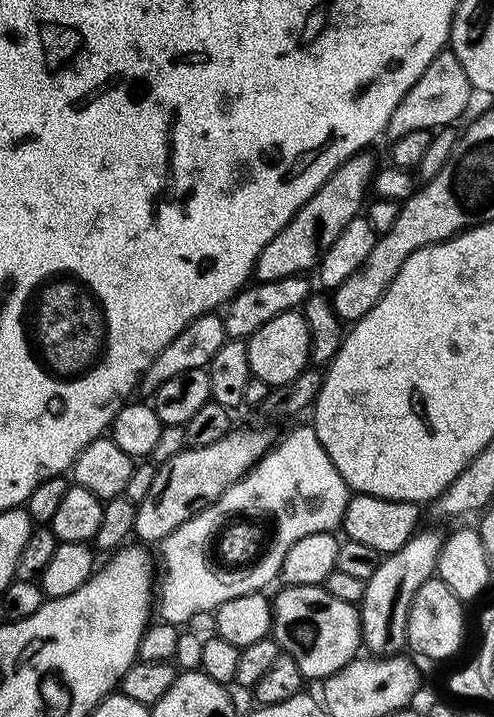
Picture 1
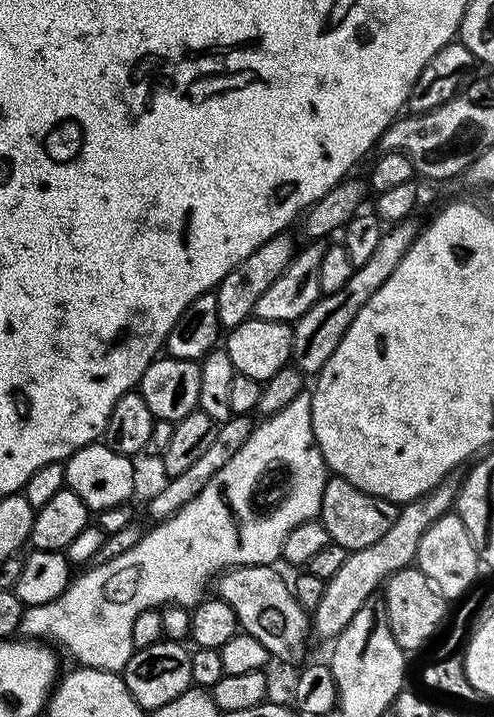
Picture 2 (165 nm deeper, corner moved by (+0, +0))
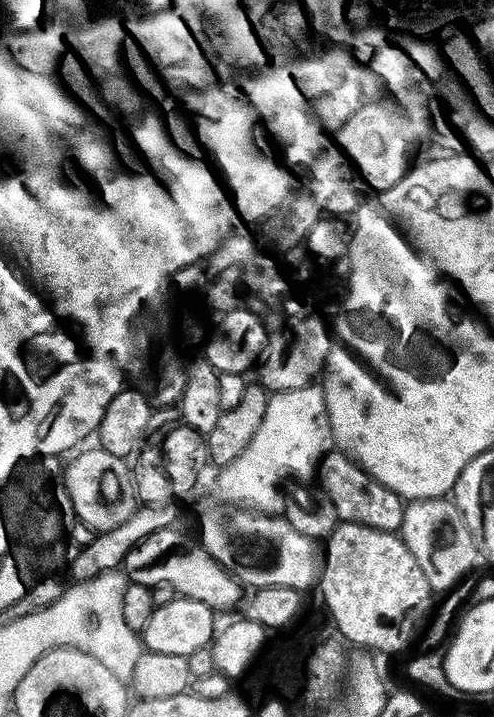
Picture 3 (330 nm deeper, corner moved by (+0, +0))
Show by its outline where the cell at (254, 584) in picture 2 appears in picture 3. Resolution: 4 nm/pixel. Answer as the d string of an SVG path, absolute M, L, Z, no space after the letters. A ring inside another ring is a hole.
M174 526L153 533L148 539L133 547L123 558L120 566L131 583L151 588L160 585L170 586L177 595L204 602L215 612L228 610L240 600L240 581L217 564L208 551L199 544L194 544L193 539L191 542Z

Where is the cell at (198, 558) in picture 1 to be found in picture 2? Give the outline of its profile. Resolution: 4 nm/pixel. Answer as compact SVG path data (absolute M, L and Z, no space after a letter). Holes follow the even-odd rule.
M307 391L300 392L290 406L278 410L276 416L261 419L253 427L245 445L238 450L234 458L222 467L202 492L190 502L186 502L174 516L161 520L149 532L141 535L140 541L130 550L104 565L92 564L87 570L75 577L67 590L54 602L42 606L25 607L20 623L20 632L37 642L51 643L57 649L65 648L76 659L77 665L97 668L103 672L119 673L134 651L130 638L130 626L142 610L155 608L160 610L167 605L180 605L191 609L205 599L204 592L213 583L214 578L230 568L245 568L255 564L275 565L281 559L282 542L294 526L320 516L322 498L330 473L316 445L312 429L312 397ZM271 464L285 464L292 471L292 489L277 504L268 504L265 508L256 505L256 487Z

